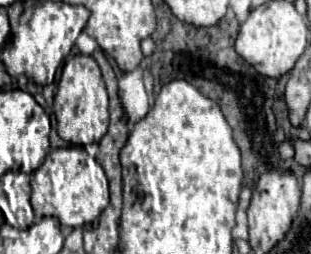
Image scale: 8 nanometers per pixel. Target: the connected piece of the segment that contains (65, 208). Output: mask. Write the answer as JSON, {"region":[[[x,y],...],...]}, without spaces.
{"region":[[[83,147],[53,149],[33,173],[31,205],[35,211],[59,219],[65,227],[83,227],[95,221],[109,203],[109,182],[103,167]]]}

